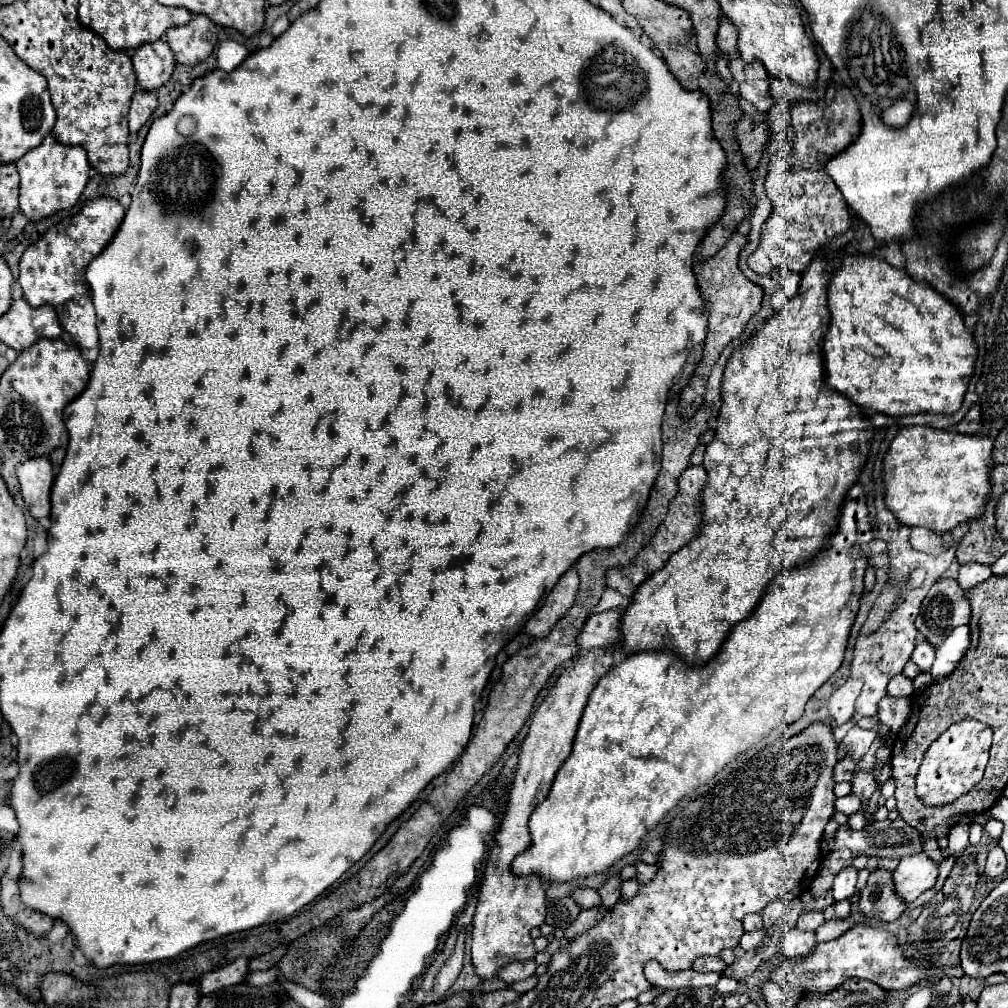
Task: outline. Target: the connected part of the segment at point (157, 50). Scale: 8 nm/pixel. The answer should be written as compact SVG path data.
M158 39L154 43L140 45L132 53L132 63L134 63L138 85L144 91L156 91L162 85L166 85L168 79L172 77L176 59L168 43Z

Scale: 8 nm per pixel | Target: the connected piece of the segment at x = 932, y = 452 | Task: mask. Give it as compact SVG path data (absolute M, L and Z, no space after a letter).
M930 427L900 429L882 468L888 509L908 527L928 527L938 533L948 533L956 525L982 517L992 497L992 451L994 439L984 435L962 435Z

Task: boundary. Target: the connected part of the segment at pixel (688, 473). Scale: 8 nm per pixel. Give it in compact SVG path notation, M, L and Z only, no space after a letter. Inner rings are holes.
M702 465L698 467L688 467L684 471L684 475L680 477L680 491L676 495L676 499L668 505L668 513L666 513L666 519L664 519L664 527L658 527L656 535L652 537L652 543L648 543L648 547L644 547L644 551L640 551L632 563L624 569L612 569L608 571L608 577L606 577L606 583L610 589L616 589L618 593L626 595L626 597L632 597L636 587L640 583L644 583L652 573L656 573L658 569L662 569L670 555L676 553L678 549L682 549L688 541L692 541L692 535L698 533L698 525L700 525L700 519L702 519L702 491L706 487L706 471L702 469Z

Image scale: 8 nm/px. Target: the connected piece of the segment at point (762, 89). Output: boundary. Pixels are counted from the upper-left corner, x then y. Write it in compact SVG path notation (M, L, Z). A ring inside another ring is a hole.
M730 59L728 67L740 85L740 95L750 101L760 113L768 113L774 105L774 99L770 95L768 73L762 63L754 61L748 65L742 59Z

